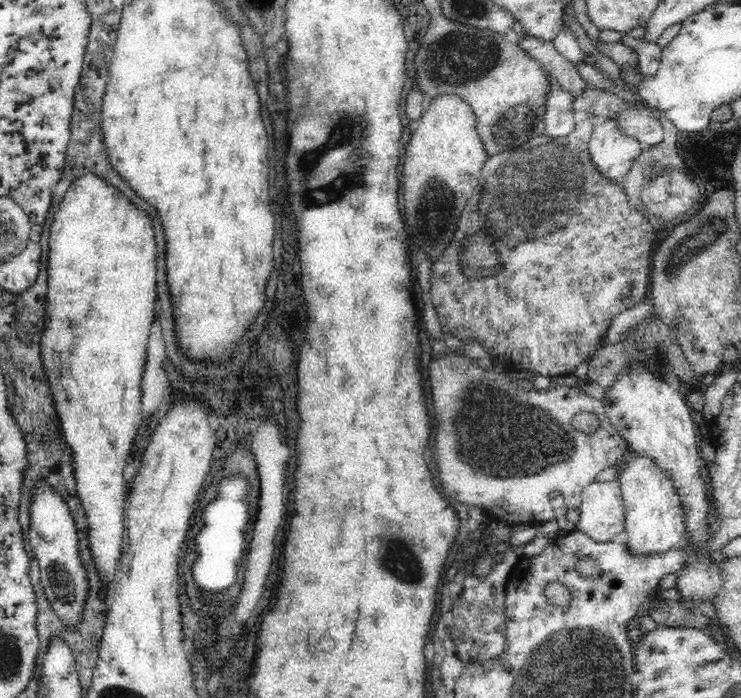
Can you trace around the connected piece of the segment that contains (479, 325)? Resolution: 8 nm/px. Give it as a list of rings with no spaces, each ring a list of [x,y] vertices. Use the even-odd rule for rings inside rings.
[[[590,114],[588,118],[576,124],[578,134],[572,131],[572,134],[560,138],[560,142],[554,142],[554,144],[542,144],[544,138],[533,138],[534,142],[540,146],[534,144],[532,148],[528,148],[528,160],[524,162],[518,152],[502,152],[502,154],[487,158],[486,168],[482,170],[482,180],[460,216],[454,238],[432,265],[430,293],[427,296],[431,298],[431,303],[438,313],[443,332],[450,332],[460,340],[476,340],[486,352],[502,358],[504,362],[526,362],[526,364],[504,364],[510,370],[522,370],[524,373],[530,372],[549,377],[574,373],[579,364],[594,358],[595,353],[604,347],[604,336],[610,328],[612,318],[616,318],[622,309],[631,307],[638,300],[644,299],[644,294],[648,294],[650,256],[652,256],[652,246],[656,240],[657,230],[651,218],[638,212],[630,204],[625,187],[612,183],[608,177],[602,175],[590,158],[589,140],[594,128],[592,124],[594,118],[596,116]]]

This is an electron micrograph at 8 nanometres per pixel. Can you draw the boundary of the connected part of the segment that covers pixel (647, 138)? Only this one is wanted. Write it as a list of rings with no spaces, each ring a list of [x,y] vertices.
[[[628,108],[617,112],[612,119],[618,123],[618,129],[622,129],[624,135],[630,135],[650,147],[661,144],[664,138],[661,122],[645,108]]]

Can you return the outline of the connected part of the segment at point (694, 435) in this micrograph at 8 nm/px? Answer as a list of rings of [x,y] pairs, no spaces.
[[[630,363],[629,367],[620,369],[601,401],[610,422],[628,442],[628,451],[650,457],[673,476],[686,505],[685,531],[701,543],[705,539],[703,524],[707,523],[710,512],[710,491],[706,489],[707,480],[701,471],[700,434],[690,404],[682,398],[678,388],[666,382],[660,373],[642,367],[642,363]]]

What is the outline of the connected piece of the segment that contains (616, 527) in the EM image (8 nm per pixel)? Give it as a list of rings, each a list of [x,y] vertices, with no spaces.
[[[618,480],[611,482],[594,482],[582,492],[579,522],[575,530],[585,532],[592,540],[599,543],[610,542],[616,535],[624,533],[626,505],[621,494]]]

